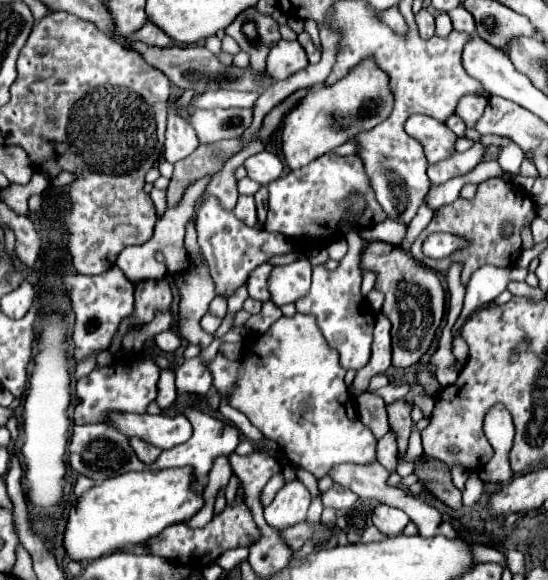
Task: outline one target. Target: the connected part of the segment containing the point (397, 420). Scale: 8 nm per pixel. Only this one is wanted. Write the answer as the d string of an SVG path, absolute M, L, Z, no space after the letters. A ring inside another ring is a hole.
M398 400L394 404L388 404L386 408L388 408L388 418L390 418L390 428L398 434L400 454L404 454L408 448L408 436L410 436L410 426L412 426L410 406Z

